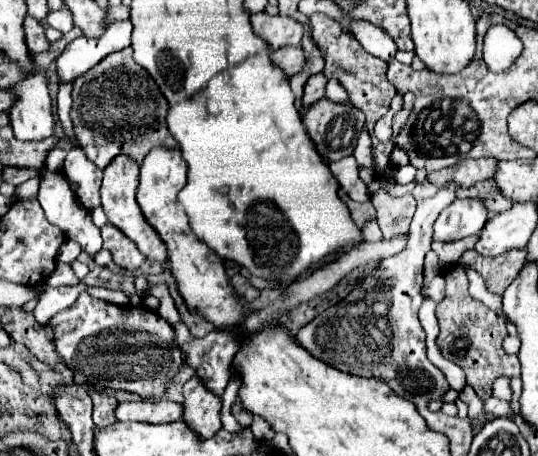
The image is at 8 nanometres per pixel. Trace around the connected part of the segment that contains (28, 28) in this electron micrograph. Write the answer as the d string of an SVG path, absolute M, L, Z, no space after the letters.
M26 16L26 20L24 20L24 34L26 34L26 46L32 54L44 52L50 46L44 36L44 26L38 20L34 20L32 16Z

